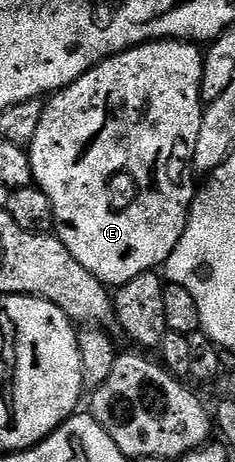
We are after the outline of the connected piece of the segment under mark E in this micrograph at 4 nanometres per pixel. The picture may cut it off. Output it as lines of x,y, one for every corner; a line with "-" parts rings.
162,39
145,43
141,47
133,47
118,55
104,59
96,67
91,68
83,77
79,77
70,87
64,87
56,92
45,103
43,113
39,117
39,130
35,133
33,142
27,150
33,178
36,186
51,201
53,210
53,226
55,234
63,245
67,245
67,253
98,279
100,283
116,289
127,281
139,277
148,271
157,271
171,257
175,245
179,245
179,237
183,237
183,229
189,220
189,209
193,205
195,172
193,170
193,154
195,141
199,141
199,125
201,124
201,82
203,81
203,61
205,56
202,48
196,43
187,43
180,39

